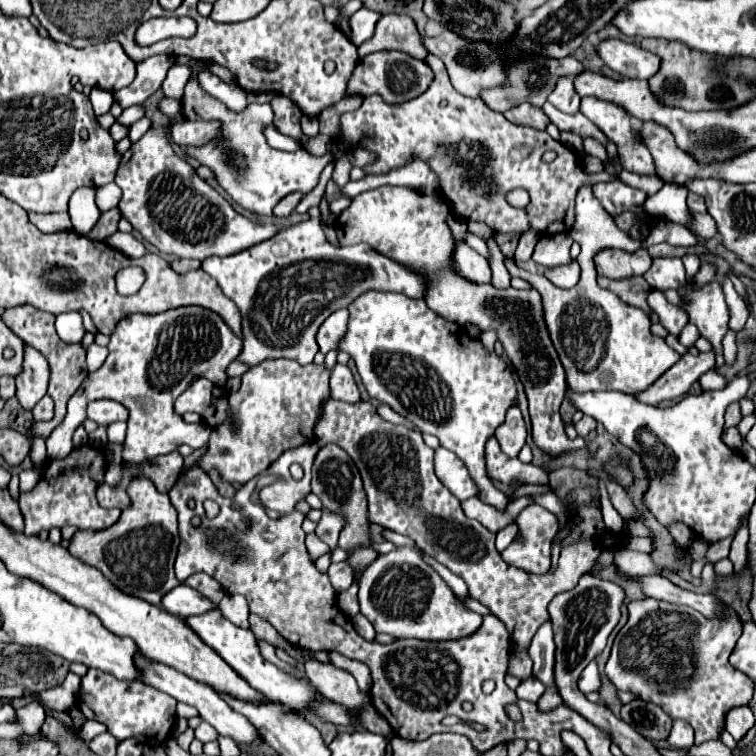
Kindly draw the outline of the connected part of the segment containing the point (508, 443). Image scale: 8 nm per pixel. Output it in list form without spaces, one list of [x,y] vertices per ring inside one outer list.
[[[518,407],[508,409],[508,417],[500,429],[496,429],[496,439],[500,443],[500,449],[508,457],[516,457],[522,445],[526,443],[526,425],[522,419],[522,413]]]

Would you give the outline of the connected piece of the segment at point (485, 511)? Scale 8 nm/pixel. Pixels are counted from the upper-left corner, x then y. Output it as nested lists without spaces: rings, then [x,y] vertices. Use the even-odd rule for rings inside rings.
[[[474,497],[474,501],[462,501],[462,509],[464,509],[466,517],[480,521],[492,533],[498,533],[500,529],[504,529],[530,503],[534,503],[530,497],[520,497],[520,499],[516,499],[516,501],[512,501],[508,505],[508,511],[506,513],[500,513],[492,505],[486,505],[478,497]]]

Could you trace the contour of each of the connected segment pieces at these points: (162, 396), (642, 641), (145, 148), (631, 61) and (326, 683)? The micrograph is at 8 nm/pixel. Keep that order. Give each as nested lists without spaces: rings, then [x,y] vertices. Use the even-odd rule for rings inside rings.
[[[200,307],[172,309],[152,317],[132,315],[120,321],[110,337],[108,349],[110,355],[106,363],[84,379],[68,403],[64,421],[46,439],[50,459],[64,459],[70,453],[74,447],[72,435],[86,419],[86,405],[96,399],[118,401],[130,411],[122,463],[140,465],[158,455],[172,453],[180,445],[200,449],[208,443],[212,429],[204,423],[184,423],[184,419],[174,413],[172,401],[200,377],[206,377],[216,385],[224,385],[228,381],[226,369],[238,359],[242,339],[228,329],[220,315]]]
[[[658,599],[628,603],[628,623],[616,635],[606,675],[620,691],[634,691],[644,701],[660,705],[670,717],[688,721],[696,731],[696,745],[718,739],[728,709],[752,699],[754,683],[728,663],[742,635],[742,619],[724,605],[722,617],[708,619],[702,613]]]
[[[182,111],[170,117],[168,127],[152,127],[122,155],[116,173],[116,185],[122,189],[118,205],[122,215],[162,253],[198,261],[210,255],[226,257],[272,239],[282,229],[280,225],[260,225],[234,211],[232,205],[200,179],[196,169],[172,149],[168,129],[178,121],[184,121]]]
[[[602,39],[596,45],[596,53],[610,69],[630,79],[648,79],[660,69],[660,57],[622,39]]]
[[[314,659],[306,661],[304,669],[306,669],[306,677],[310,681],[316,681],[316,685],[320,685],[320,691],[328,699],[332,699],[336,703],[342,703],[350,709],[360,709],[362,705],[370,703],[368,695],[358,689],[356,679],[348,671],[338,669],[334,665],[318,663]]]

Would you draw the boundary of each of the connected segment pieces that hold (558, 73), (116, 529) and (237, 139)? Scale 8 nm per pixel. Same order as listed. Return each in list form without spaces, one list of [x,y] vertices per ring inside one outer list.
[[[572,55],[564,57],[564,59],[540,59],[540,57],[534,57],[534,59],[522,59],[522,61],[516,61],[516,63],[508,63],[506,65],[506,85],[498,85],[498,87],[492,87],[492,89],[482,89],[480,93],[480,99],[490,107],[490,109],[496,109],[500,113],[528,101],[532,103],[534,107],[542,107],[544,101],[548,99],[548,95],[552,93],[558,77],[576,77],[578,73],[582,73],[584,67],[580,61],[576,61]]]
[[[132,477],[128,485],[132,505],[122,511],[122,517],[104,531],[78,531],[72,537],[70,553],[96,565],[124,593],[140,597],[152,605],[160,605],[160,597],[180,585],[174,575],[174,559],[180,543],[176,509],[166,493],[160,493],[148,477]]]
[[[188,81],[184,89],[182,111],[186,119],[222,121],[222,131],[216,141],[212,141],[208,147],[186,149],[186,153],[196,157],[202,165],[208,165],[216,173],[218,183],[232,195],[234,201],[260,215],[272,215],[274,205],[292,191],[310,193],[318,185],[322,169],[328,165],[328,161],[334,159],[332,153],[324,157],[312,157],[302,149],[294,153],[272,149],[262,133],[264,127],[272,123],[270,103],[250,103],[244,111],[236,113],[230,111],[222,101],[208,97],[208,93],[200,93],[200,87],[194,81]]]

